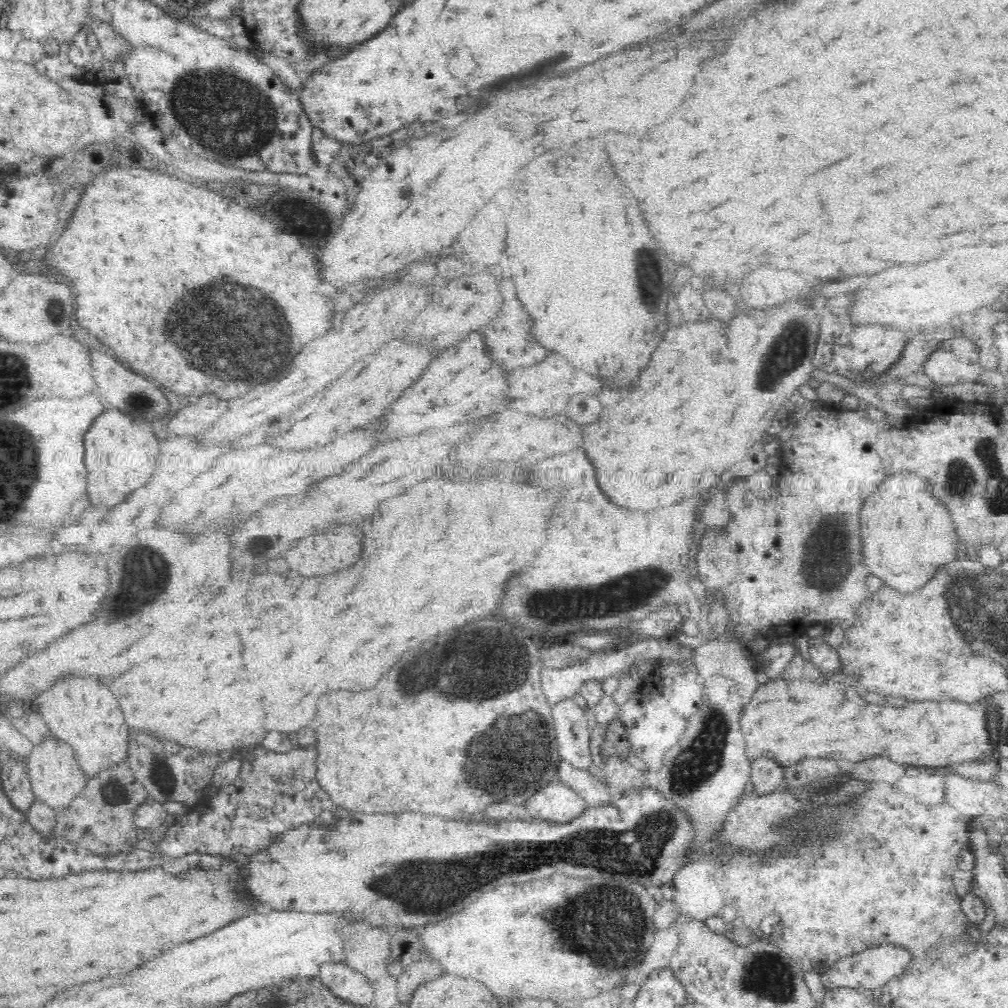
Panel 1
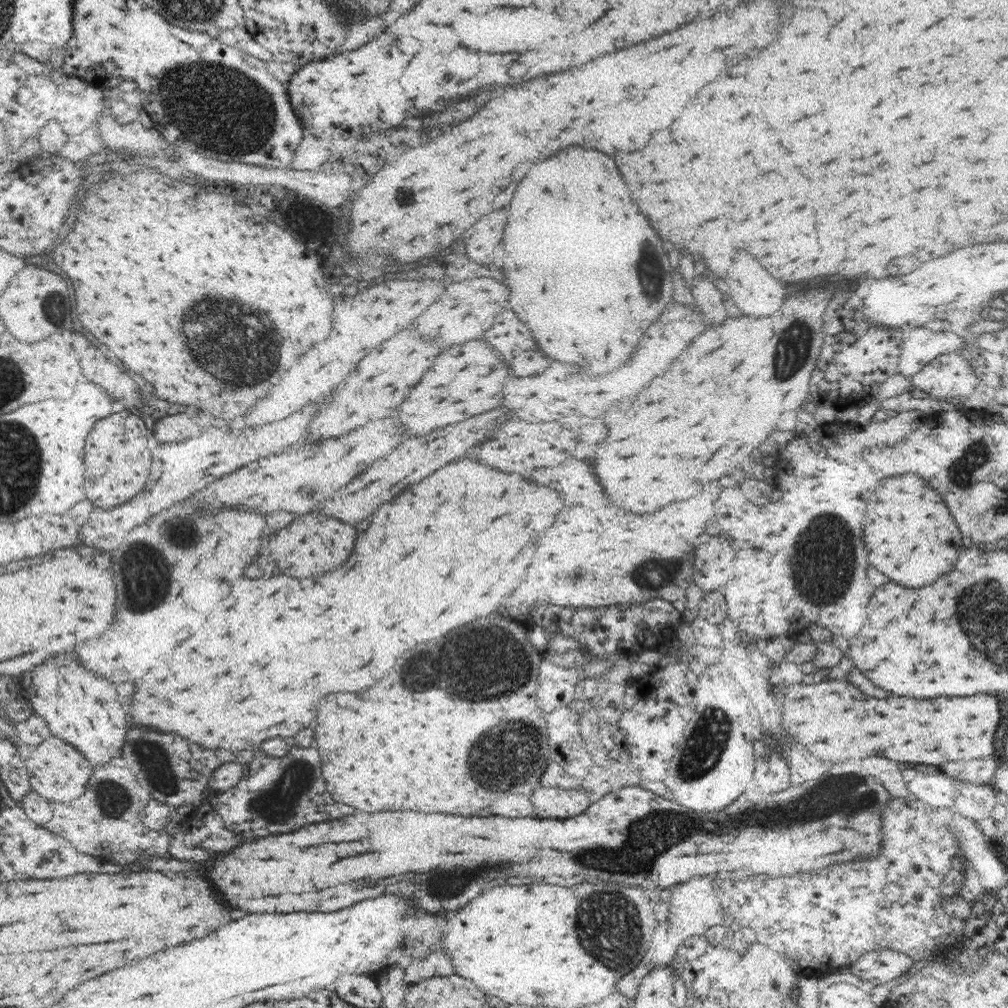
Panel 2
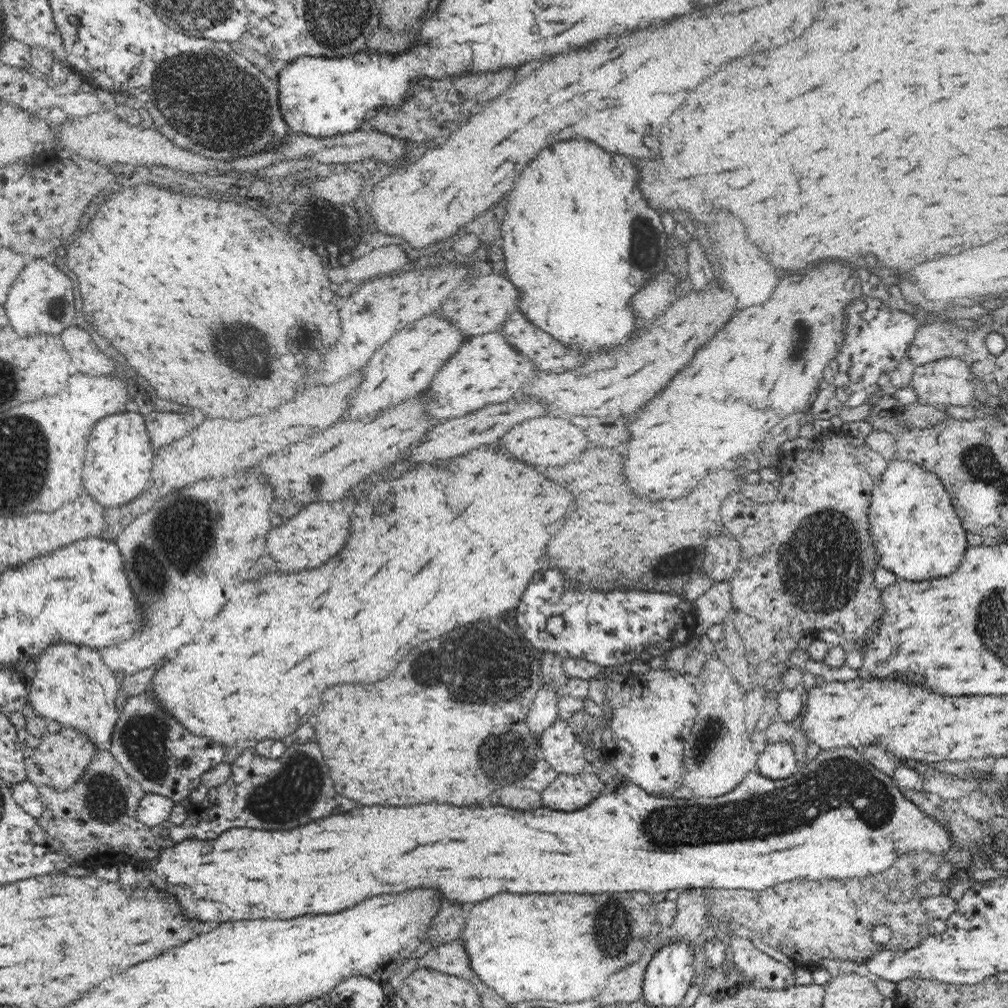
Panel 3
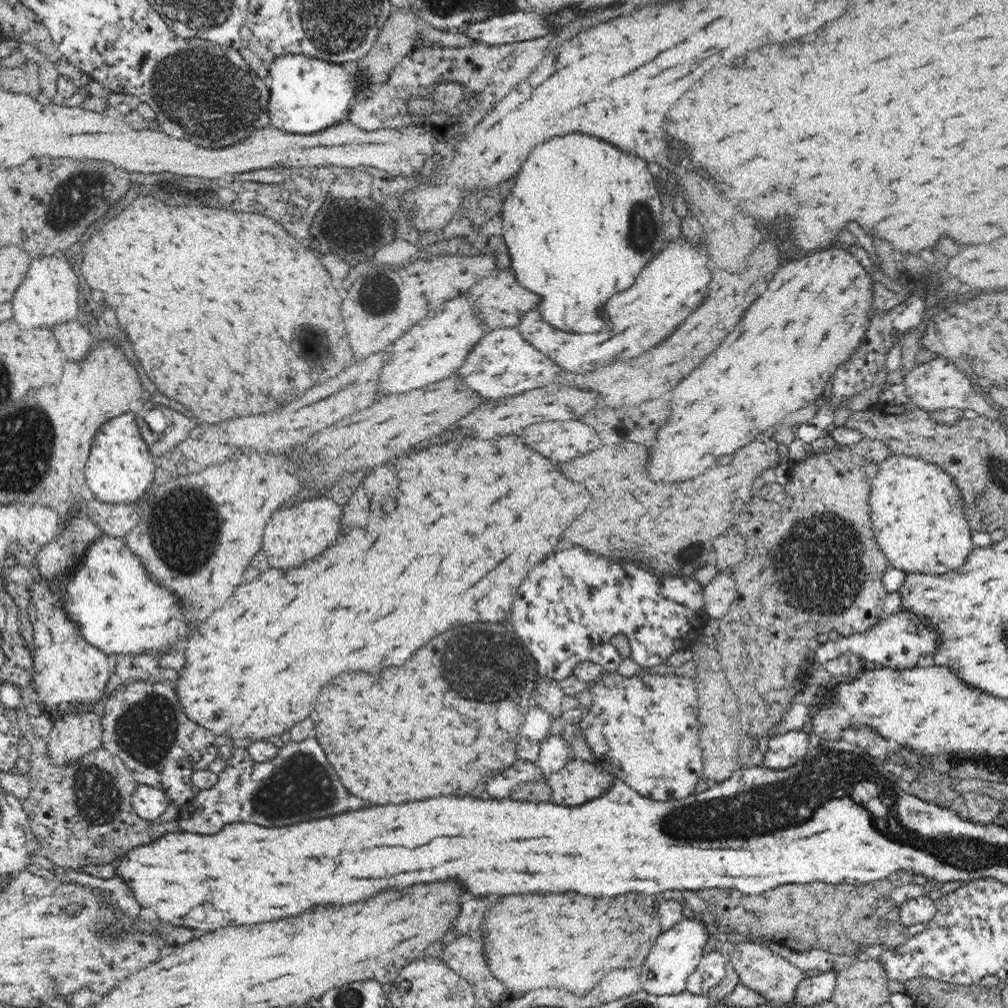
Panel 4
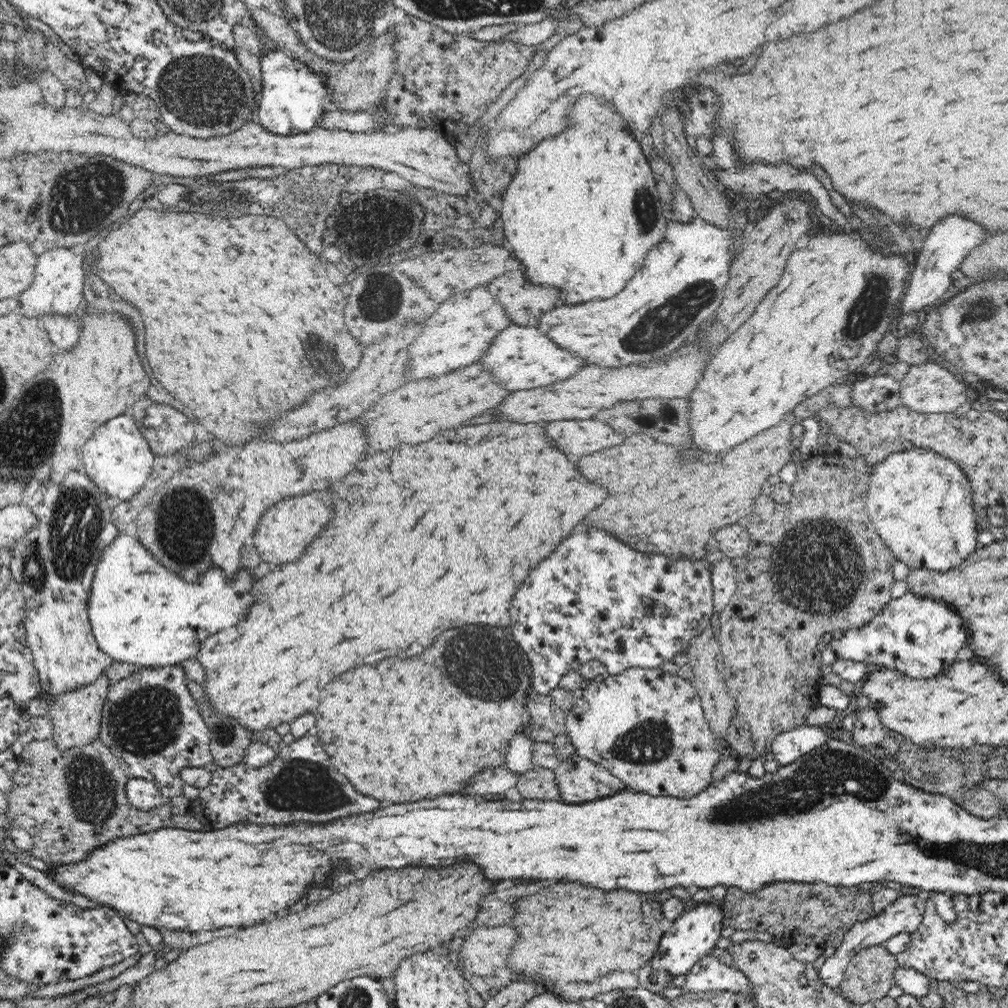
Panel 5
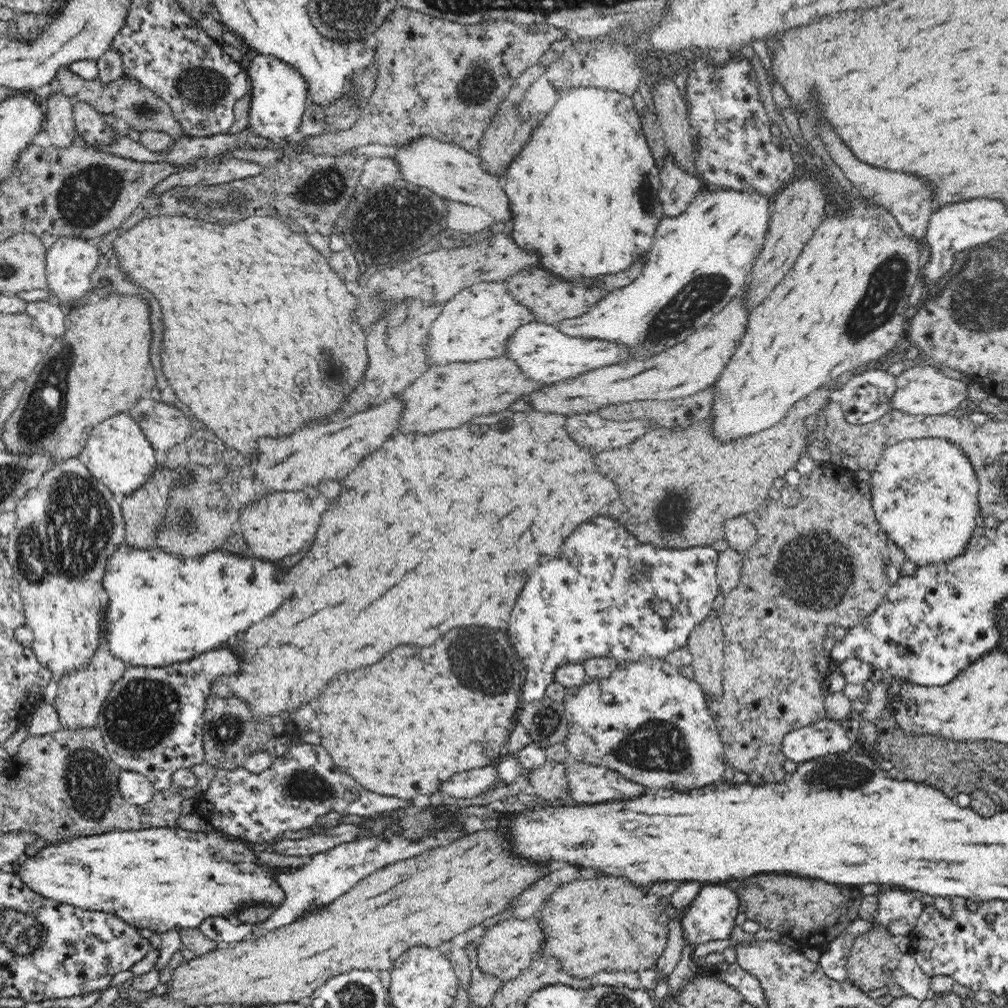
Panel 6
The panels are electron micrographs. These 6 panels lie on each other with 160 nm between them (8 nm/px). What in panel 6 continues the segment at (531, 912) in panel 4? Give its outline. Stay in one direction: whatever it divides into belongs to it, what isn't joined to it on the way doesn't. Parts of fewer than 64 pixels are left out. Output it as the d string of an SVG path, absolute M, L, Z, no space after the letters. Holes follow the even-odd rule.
M590 878L568 882L550 894L540 914L540 924L546 934L544 954L554 956L560 966L574 978L590 979L604 970L646 973L652 964L661 963L662 952L667 948L669 919L662 912L660 900L652 894L650 888L638 888L632 882L626 882L626 878Z

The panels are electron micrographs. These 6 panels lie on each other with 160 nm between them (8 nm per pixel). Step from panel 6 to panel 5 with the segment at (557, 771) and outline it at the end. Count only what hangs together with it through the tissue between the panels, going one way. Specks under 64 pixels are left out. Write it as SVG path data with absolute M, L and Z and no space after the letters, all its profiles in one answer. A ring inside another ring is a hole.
M535 764L528 772L520 774L513 794L521 799L543 801L560 801L561 798L554 771Z

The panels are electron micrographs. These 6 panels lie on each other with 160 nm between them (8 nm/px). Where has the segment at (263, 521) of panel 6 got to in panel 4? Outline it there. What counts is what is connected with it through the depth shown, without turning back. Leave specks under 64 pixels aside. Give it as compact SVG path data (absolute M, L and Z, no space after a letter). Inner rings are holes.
M310 498L294 508L282 508L272 514L270 522L264 528L264 542L262 550L274 568L290 568L296 564L302 564L306 560L316 558L338 538L342 520L342 510L332 498Z

